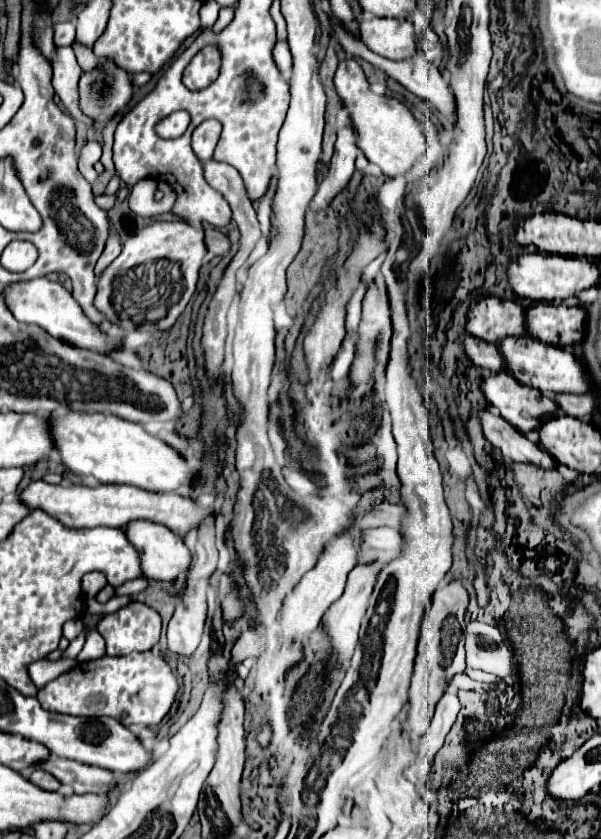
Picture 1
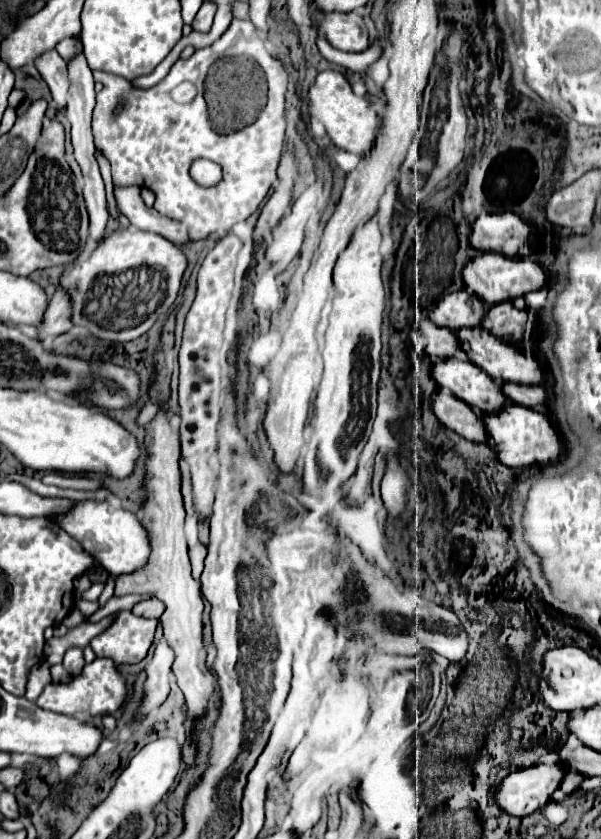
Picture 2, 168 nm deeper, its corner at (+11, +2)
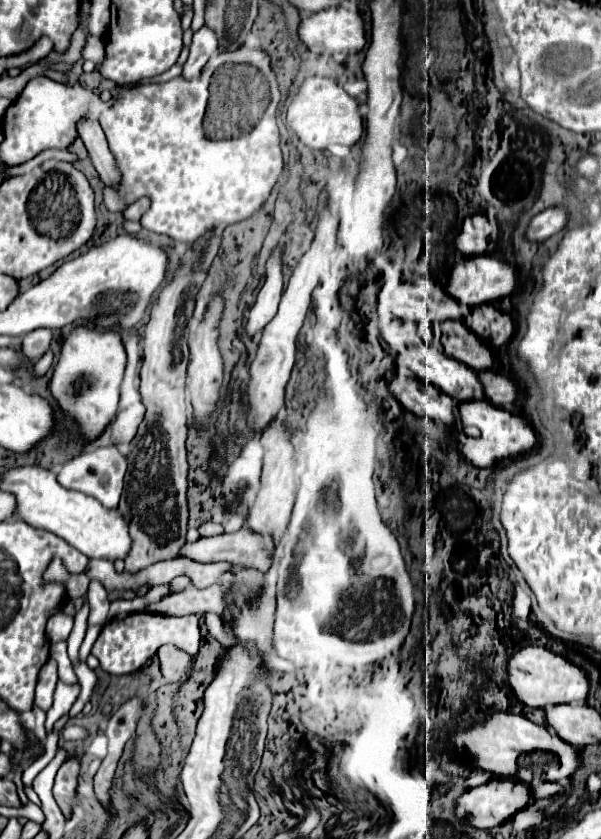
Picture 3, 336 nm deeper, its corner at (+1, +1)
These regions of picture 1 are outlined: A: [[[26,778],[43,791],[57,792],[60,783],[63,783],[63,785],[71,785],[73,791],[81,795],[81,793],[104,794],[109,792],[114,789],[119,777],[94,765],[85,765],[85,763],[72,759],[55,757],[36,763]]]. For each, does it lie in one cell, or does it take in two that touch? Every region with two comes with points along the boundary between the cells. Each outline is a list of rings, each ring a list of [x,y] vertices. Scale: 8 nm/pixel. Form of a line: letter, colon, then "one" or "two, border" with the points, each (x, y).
A: two, border (32, 770), (34, 768), (43, 768), (59, 783)

